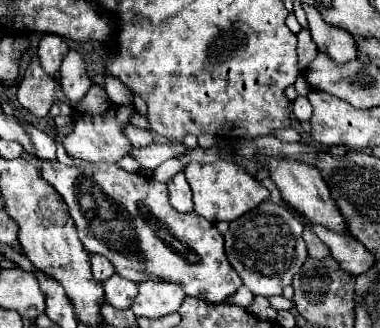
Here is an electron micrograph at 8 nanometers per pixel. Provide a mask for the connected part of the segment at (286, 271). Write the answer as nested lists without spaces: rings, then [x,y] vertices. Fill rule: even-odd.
[[[261,202],[251,212],[229,224],[225,232],[225,254],[229,264],[237,270],[243,284],[255,296],[279,296],[291,284],[297,270],[307,260],[307,248],[301,238],[303,224],[285,208],[271,202]]]

